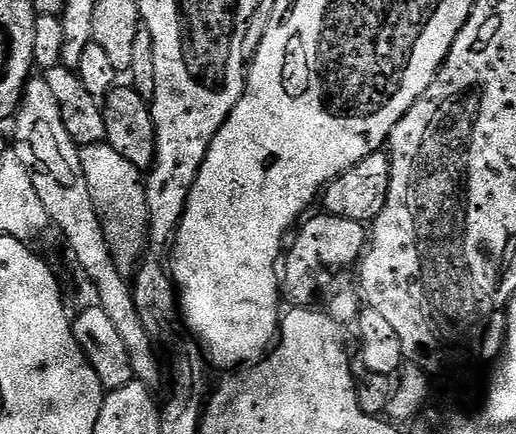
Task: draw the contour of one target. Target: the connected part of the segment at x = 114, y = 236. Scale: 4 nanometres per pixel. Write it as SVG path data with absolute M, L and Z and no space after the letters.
M107 142L85 147L84 165L88 192L102 219L102 230L110 245L114 263L120 268L137 267L146 248L148 232L148 202L143 171L128 164L128 160L124 160L124 156L120 156L120 152L116 152L116 148Z

